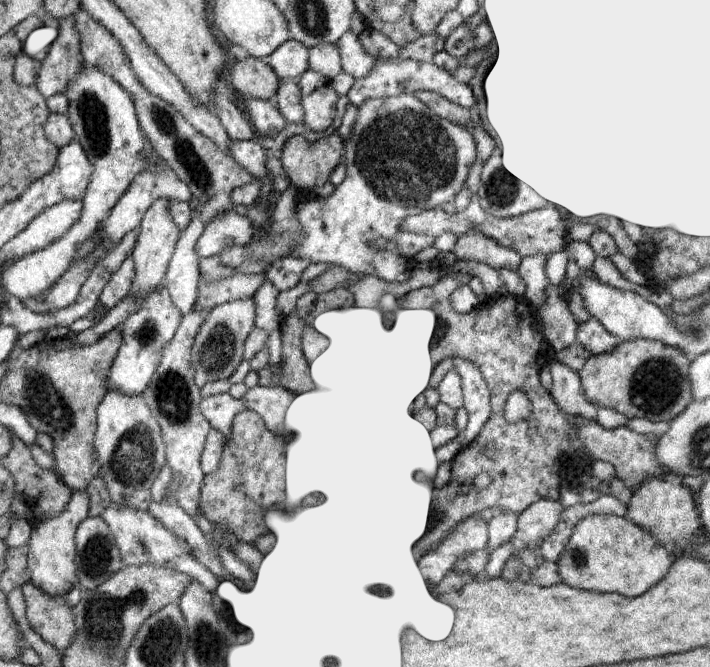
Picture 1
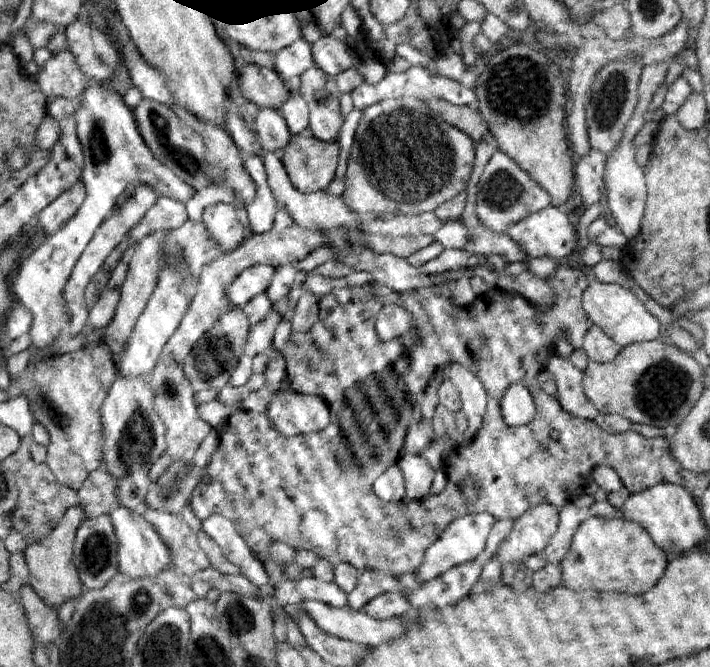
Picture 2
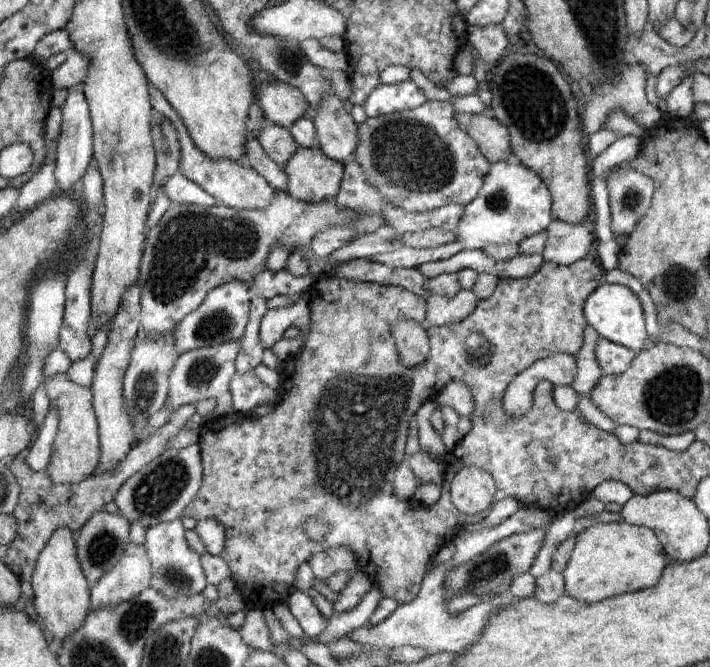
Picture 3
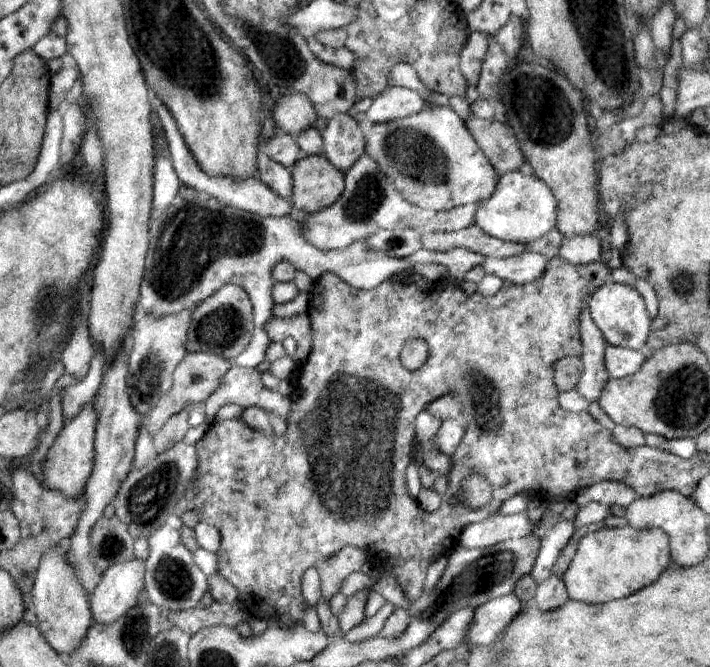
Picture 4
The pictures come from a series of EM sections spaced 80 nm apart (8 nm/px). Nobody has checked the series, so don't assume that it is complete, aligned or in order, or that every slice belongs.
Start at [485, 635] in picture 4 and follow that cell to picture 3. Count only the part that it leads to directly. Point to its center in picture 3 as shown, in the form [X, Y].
[427, 624]

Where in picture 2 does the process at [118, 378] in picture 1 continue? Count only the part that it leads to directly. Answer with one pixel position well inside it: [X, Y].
[186, 251]

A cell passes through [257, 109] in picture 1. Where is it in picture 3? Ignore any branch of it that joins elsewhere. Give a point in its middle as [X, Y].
[278, 141]

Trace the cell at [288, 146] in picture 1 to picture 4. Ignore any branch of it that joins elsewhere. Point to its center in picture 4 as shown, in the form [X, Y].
[316, 184]

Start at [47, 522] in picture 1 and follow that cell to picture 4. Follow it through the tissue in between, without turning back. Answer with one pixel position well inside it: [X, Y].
[64, 614]

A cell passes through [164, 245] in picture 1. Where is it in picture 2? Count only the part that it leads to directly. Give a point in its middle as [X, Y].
[143, 271]

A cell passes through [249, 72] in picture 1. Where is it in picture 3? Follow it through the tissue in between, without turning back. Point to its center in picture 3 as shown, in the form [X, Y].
[283, 104]

